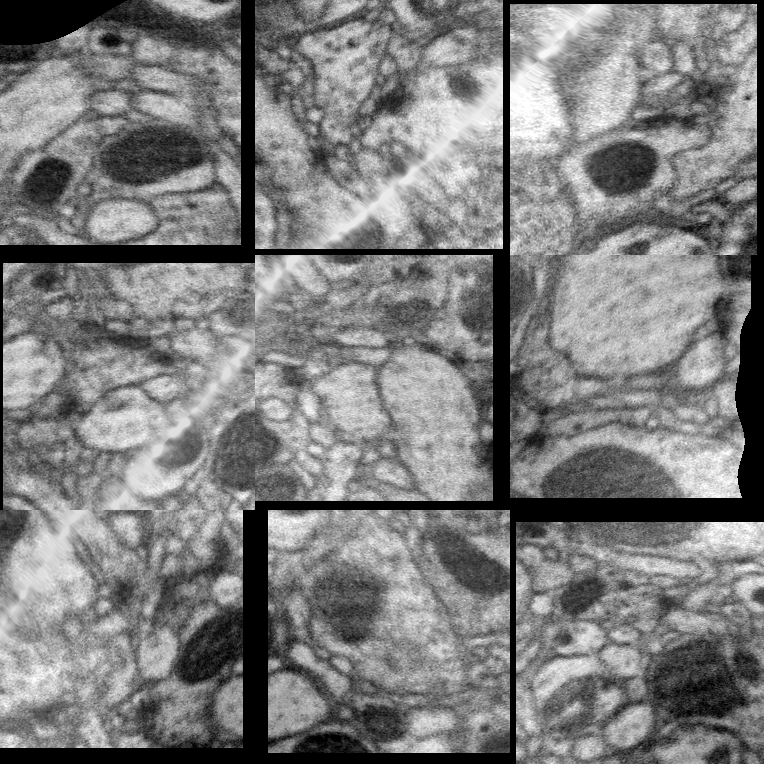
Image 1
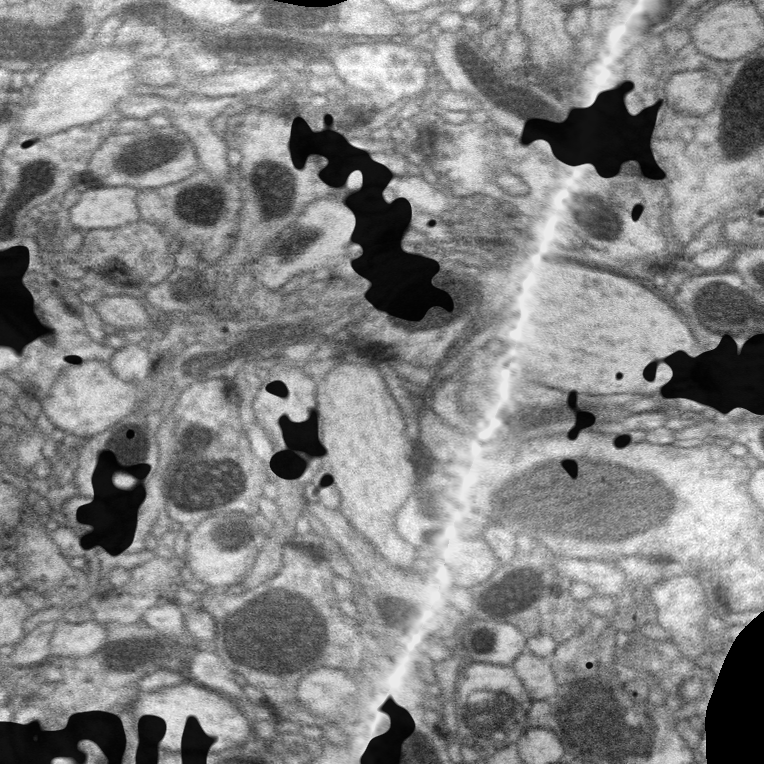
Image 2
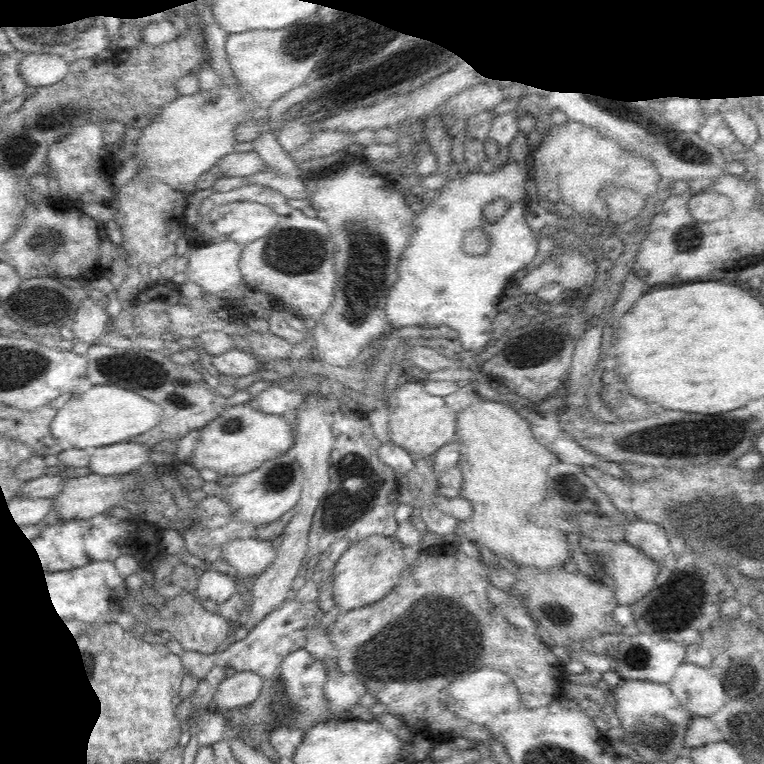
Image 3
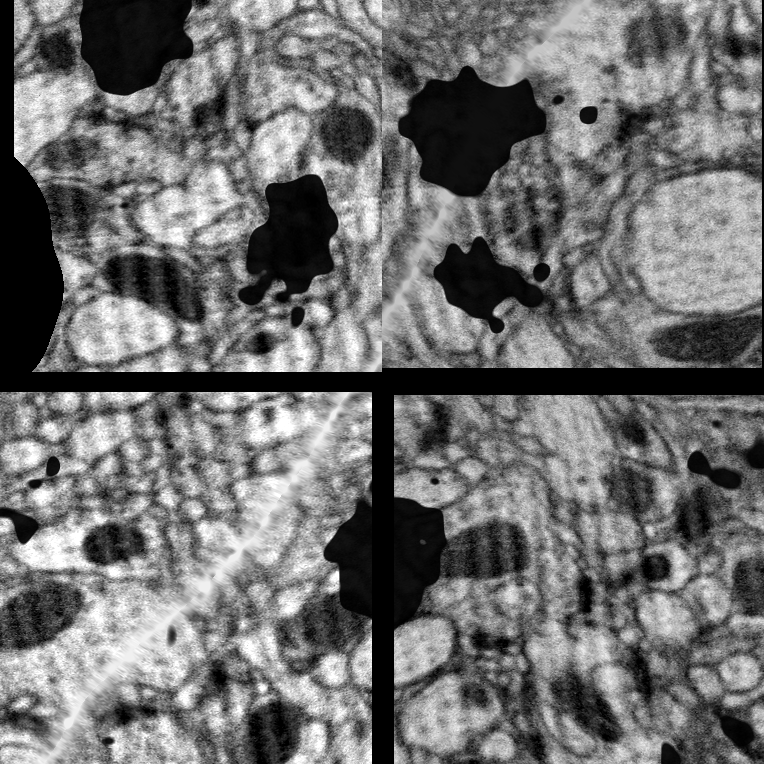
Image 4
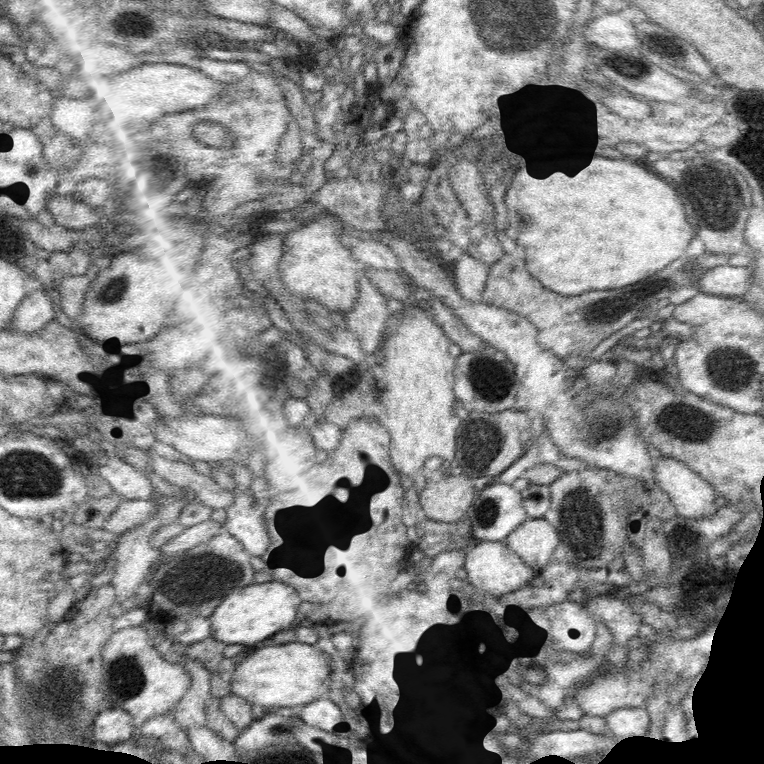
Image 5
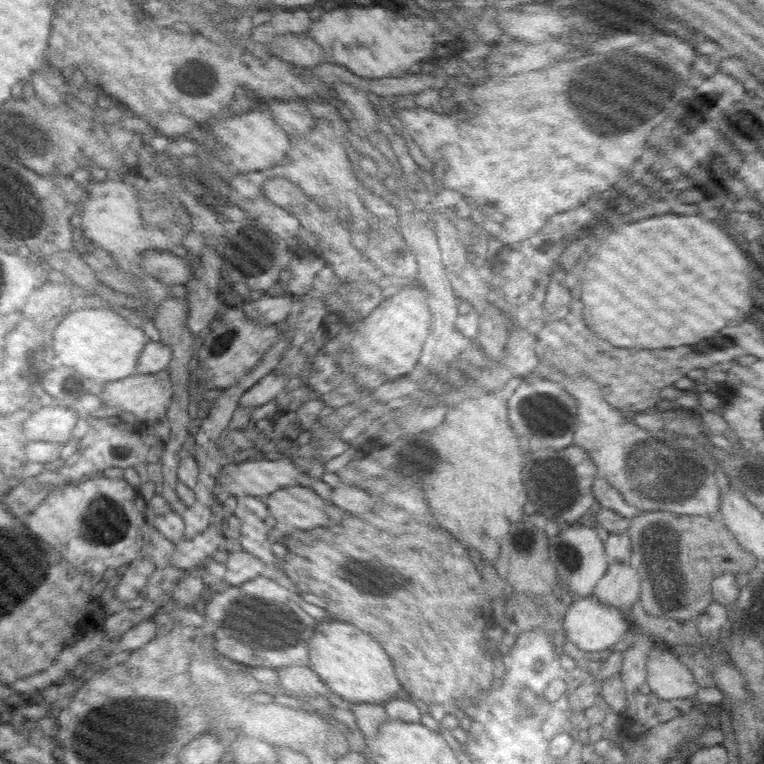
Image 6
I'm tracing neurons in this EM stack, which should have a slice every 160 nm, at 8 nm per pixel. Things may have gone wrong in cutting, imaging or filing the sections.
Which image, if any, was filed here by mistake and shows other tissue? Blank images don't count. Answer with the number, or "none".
none

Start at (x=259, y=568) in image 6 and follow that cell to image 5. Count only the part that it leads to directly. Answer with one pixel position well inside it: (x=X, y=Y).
(x=203, y=532)

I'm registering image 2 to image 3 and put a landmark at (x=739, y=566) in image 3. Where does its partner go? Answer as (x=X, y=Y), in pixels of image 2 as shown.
(x=590, y=545)

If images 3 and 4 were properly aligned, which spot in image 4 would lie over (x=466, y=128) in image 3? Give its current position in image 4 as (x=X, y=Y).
(x=475, y=35)

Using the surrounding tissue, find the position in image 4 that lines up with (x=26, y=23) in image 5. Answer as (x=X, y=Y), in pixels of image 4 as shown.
(x=164, y=93)

